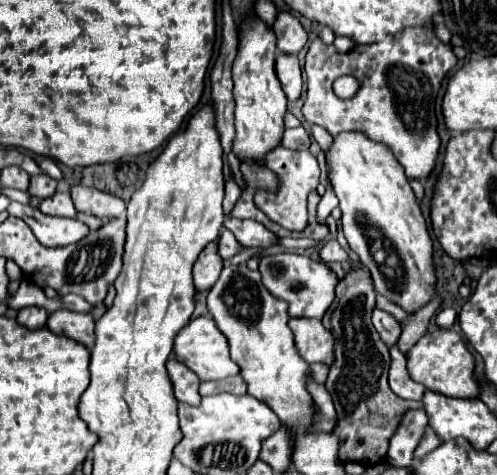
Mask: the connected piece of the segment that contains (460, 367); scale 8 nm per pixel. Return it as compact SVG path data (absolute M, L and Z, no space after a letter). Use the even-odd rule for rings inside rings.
M437 330L425 334L407 354L407 368L415 382L427 390L449 396L449 398L479 398L481 386L475 380L475 358L467 350L461 336L453 330Z

